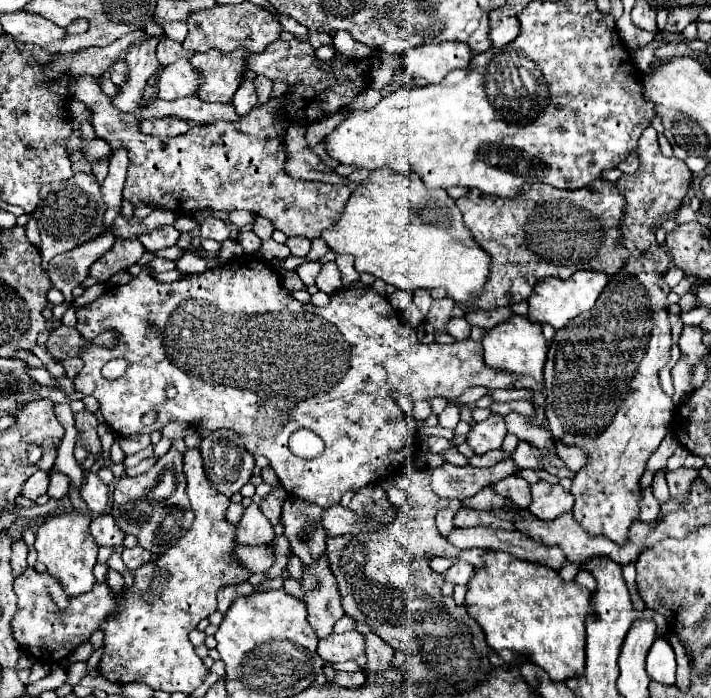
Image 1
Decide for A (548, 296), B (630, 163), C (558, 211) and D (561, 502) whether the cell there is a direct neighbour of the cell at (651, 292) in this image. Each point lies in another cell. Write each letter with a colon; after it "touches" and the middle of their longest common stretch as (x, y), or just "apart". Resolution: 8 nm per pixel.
A: touches (587, 310)
B: touches (638, 164)
C: touches (622, 229)
D: touches (574, 499)

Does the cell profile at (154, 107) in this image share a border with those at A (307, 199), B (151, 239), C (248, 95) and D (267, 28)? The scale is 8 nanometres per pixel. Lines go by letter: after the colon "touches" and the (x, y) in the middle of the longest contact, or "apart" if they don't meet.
A: touches (218, 121)
B: apart
C: touches (235, 110)
D: apart

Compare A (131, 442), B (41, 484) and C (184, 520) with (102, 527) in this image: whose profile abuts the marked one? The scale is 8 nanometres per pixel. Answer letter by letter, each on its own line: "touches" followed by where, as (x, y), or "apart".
A: apart
B: apart
C: touches (117, 524)

